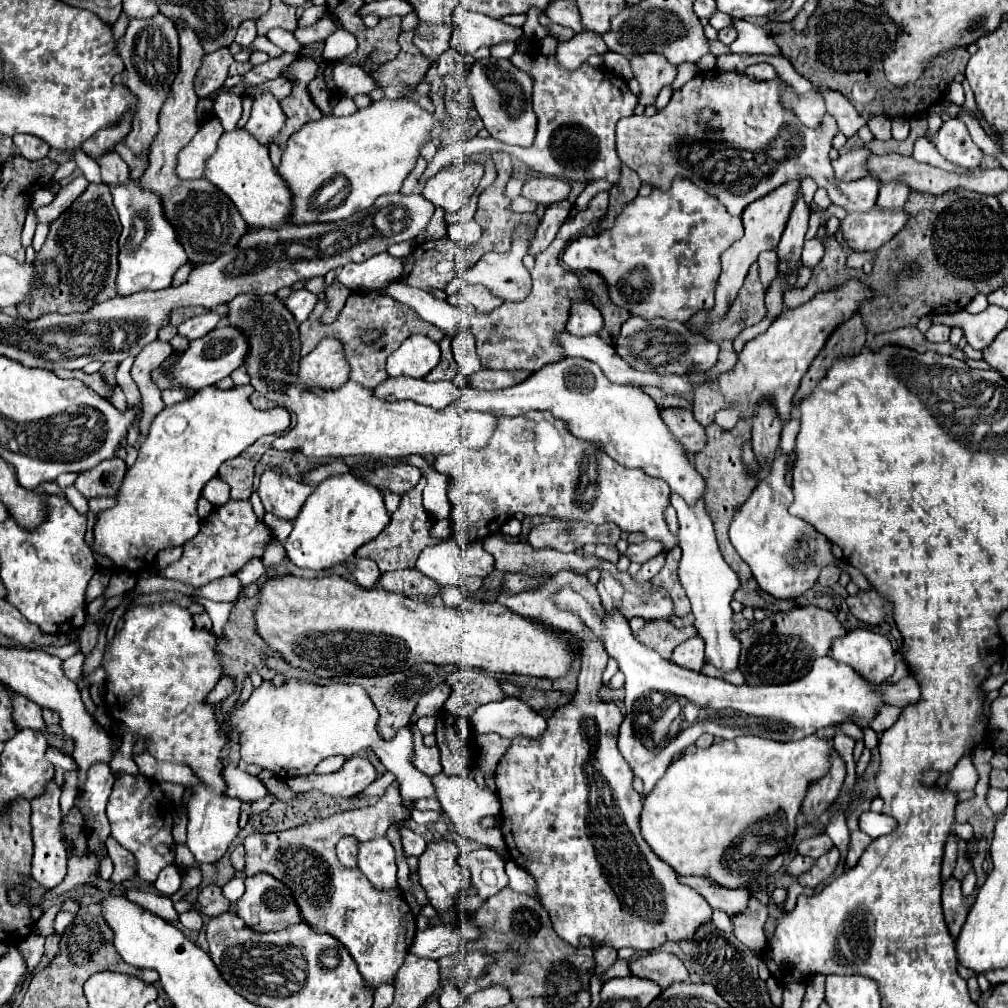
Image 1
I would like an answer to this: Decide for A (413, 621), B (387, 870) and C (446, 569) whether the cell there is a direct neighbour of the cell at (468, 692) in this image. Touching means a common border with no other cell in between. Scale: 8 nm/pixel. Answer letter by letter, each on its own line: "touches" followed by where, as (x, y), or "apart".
A: touches (470, 667)
B: apart
C: apart

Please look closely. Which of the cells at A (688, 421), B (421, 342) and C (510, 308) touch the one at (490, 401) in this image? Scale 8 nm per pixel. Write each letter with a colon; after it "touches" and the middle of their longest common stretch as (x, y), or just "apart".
A: touches (673, 435)
B: touches (407, 376)
C: touches (546, 364)

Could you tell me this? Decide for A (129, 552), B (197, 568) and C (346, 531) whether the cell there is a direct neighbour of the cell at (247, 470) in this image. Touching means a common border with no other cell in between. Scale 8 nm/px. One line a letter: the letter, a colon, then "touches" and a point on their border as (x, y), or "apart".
A: touches (246, 449)
B: touches (239, 499)
C: apart

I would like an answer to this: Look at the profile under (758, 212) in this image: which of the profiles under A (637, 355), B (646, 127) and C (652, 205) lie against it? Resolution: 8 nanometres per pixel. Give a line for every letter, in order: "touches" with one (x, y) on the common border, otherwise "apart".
A: touches (692, 330)
B: touches (768, 193)
C: touches (720, 271)

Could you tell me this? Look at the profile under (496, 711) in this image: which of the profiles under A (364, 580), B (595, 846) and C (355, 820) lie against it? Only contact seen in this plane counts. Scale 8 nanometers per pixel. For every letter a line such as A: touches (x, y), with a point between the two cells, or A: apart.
A: apart
B: touches (531, 737)
C: apart

